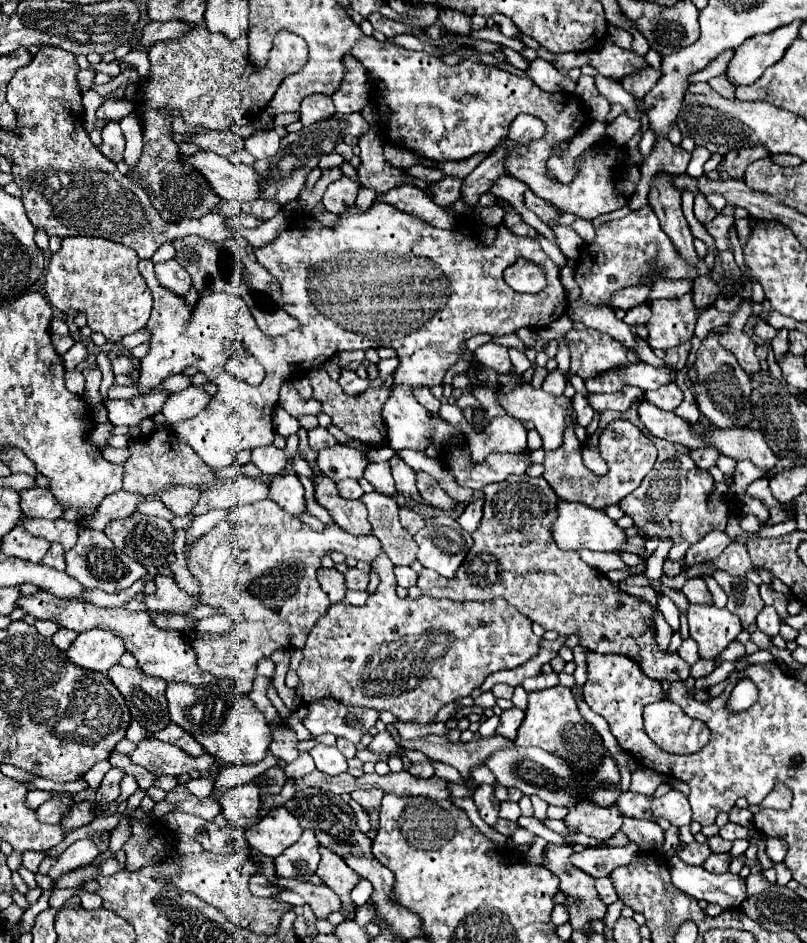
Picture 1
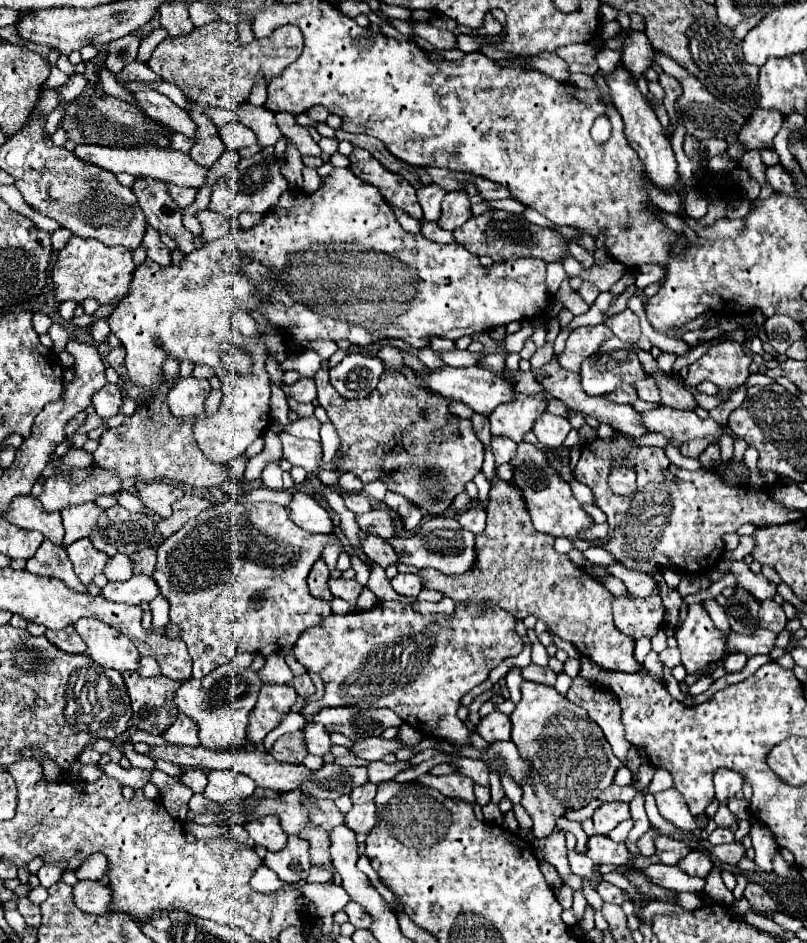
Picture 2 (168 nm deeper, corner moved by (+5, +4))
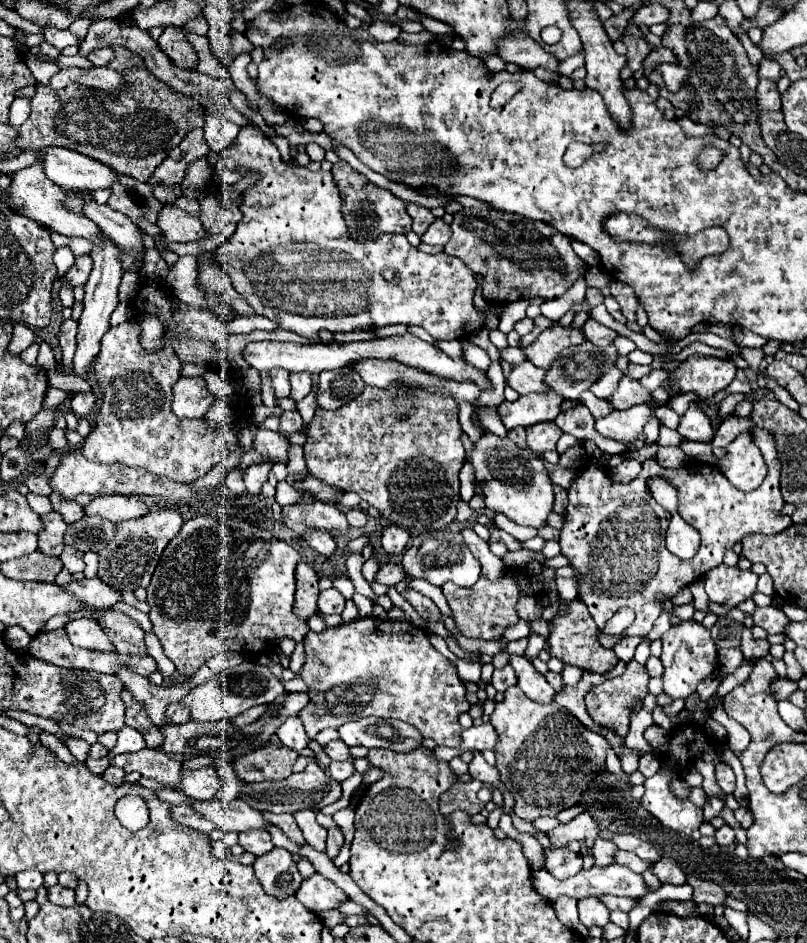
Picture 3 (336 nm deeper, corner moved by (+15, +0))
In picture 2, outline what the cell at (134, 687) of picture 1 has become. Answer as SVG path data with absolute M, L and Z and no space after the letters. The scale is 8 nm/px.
M124 672L124 680L132 700L132 724L148 734L164 734L178 714L174 694L180 688L180 682L166 676L142 678L134 672Z

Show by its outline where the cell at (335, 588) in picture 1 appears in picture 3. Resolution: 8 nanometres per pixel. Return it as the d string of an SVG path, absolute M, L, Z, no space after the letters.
M300 562L296 566L294 614L298 614L300 618L310 618L312 614L316 614L318 612L316 598L318 598L318 576L308 564Z

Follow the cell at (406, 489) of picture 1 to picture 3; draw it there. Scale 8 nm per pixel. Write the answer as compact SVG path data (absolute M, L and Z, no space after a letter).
M390 524L390 526L382 528L380 544L382 544L382 548L384 548L386 554L394 556L394 554L402 554L404 552L404 548L408 546L408 538L410 536L408 536L408 532L404 528Z

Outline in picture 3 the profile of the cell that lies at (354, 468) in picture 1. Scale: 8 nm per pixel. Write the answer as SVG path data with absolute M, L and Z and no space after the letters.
M258 428L256 436L254 436L254 446L256 452L262 454L264 458L270 458L274 462L288 462L288 450L290 450L290 442L280 436L278 432L270 432L264 428Z

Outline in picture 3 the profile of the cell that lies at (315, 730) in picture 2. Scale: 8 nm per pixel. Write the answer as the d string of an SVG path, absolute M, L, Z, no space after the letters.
M296 716L286 718L286 722L276 730L276 736L278 736L278 740L280 740L284 746L288 746L288 748L292 748L292 750L296 750L296 752L304 750L304 748L310 744L310 738L306 736L300 718L296 718Z

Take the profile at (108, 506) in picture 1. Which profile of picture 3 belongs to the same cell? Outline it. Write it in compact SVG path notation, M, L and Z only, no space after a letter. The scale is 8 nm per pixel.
M50 512L50 514L42 516L42 522L44 522L44 532L38 534L40 552L44 552L48 556L60 556L60 552L64 548L64 532L66 532L68 524L64 522L60 512Z

